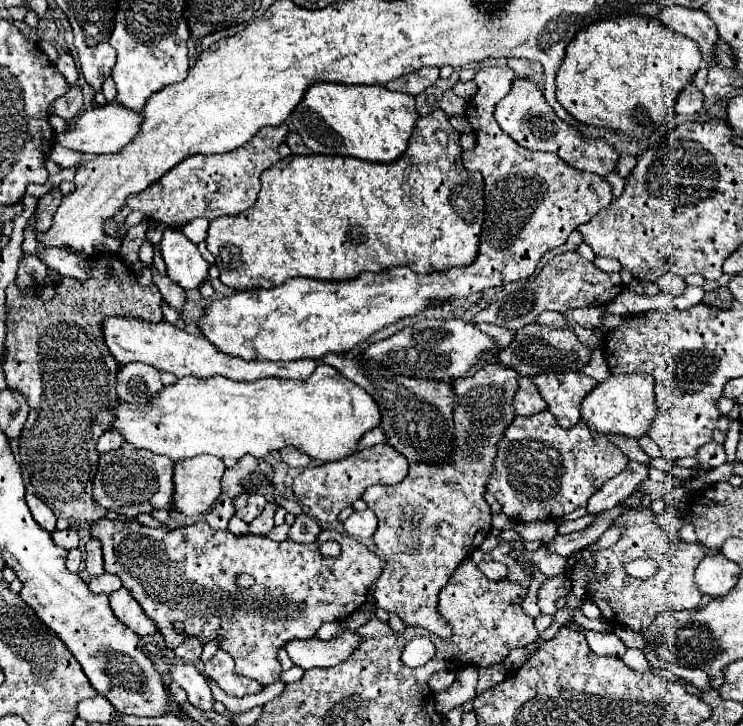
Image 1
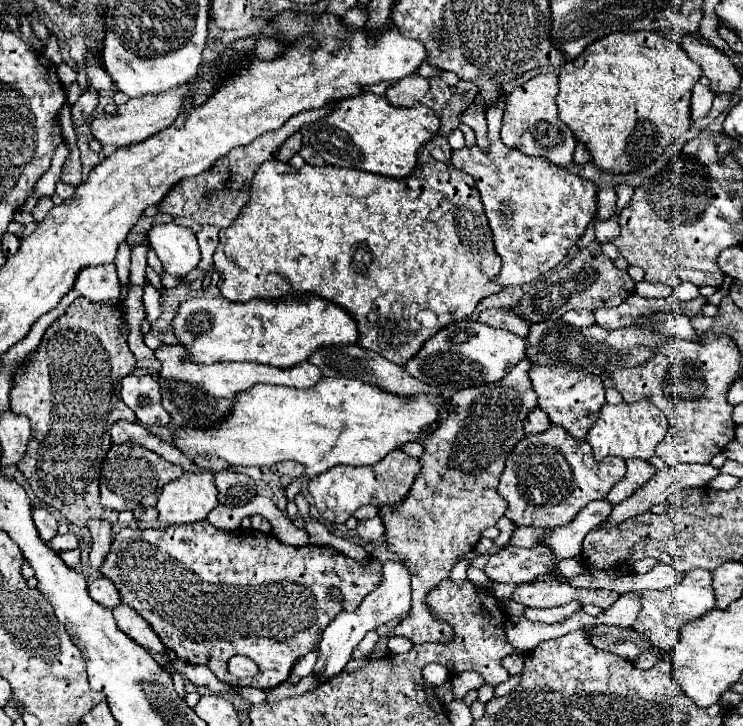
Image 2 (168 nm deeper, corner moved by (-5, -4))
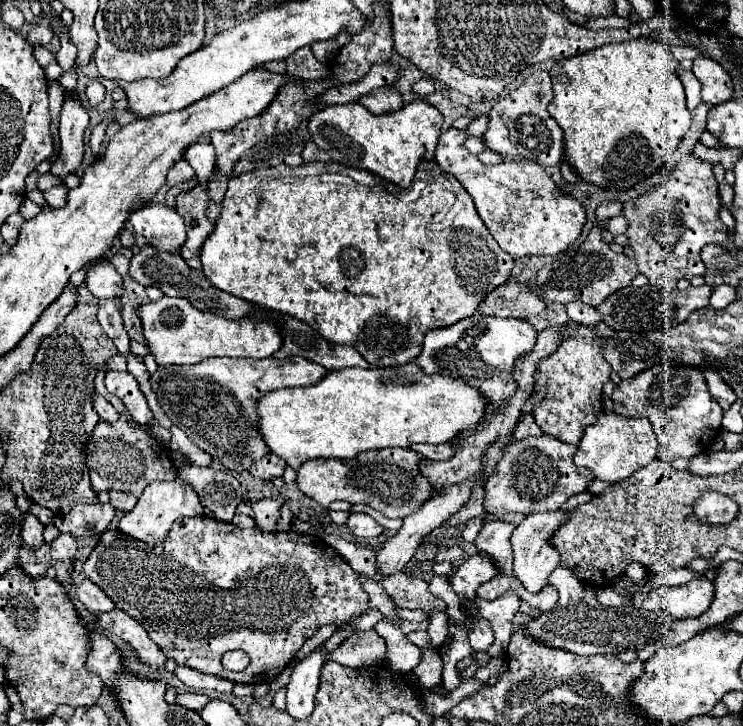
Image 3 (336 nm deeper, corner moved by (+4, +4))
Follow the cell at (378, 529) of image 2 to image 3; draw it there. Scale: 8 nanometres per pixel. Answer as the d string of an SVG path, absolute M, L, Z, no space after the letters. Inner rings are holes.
M352 512L346 526L352 530L354 536L364 540L376 538L382 532L382 526L370 514L362 514L362 512Z

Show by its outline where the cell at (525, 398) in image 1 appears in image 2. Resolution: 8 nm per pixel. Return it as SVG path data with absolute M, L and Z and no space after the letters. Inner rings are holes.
M535 408L535 410L531 410L531 414L527 416L523 428L525 428L525 434L541 434L541 432L545 432L549 426L551 426L549 418L543 416L543 412L541 412L539 408Z

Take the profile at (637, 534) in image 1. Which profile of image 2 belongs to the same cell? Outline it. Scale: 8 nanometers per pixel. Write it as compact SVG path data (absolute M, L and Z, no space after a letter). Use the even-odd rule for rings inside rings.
M691 570L685 574L685 578L675 584L669 590L643 590L643 608L639 612L639 618L635 620L633 628L637 632L643 632L655 648L661 650L671 650L679 642L679 632L683 630L685 624L699 620L707 612L715 608L715 594L711 588L711 574L707 570Z

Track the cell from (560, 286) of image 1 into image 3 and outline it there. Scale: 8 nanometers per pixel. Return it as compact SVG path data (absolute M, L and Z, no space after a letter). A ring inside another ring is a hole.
M594 226L588 234L588 238L572 248L566 250L566 254L558 254L554 262L548 262L536 276L536 294L544 302L586 302L590 306L598 306L604 302L610 294L614 294L620 288L626 288L632 278L638 274L636 262L626 258L624 254L616 254L608 248L608 244L602 240L600 230L594 232Z

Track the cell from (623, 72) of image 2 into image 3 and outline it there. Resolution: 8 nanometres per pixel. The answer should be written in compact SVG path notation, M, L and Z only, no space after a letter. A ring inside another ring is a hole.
M652 38L604 44L590 52L556 62L550 70L554 100L548 104L548 112L564 132L564 158L576 168L582 180L612 190L630 188L652 176L678 148L692 124L686 108L684 86L676 74L678 66L680 62L670 52L670 46Z

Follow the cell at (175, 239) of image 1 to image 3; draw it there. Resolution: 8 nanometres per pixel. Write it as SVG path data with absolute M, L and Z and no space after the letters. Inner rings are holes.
M146 204L128 220L136 234L142 234L148 244L162 252L178 254L186 242L186 228L180 214L166 204Z

